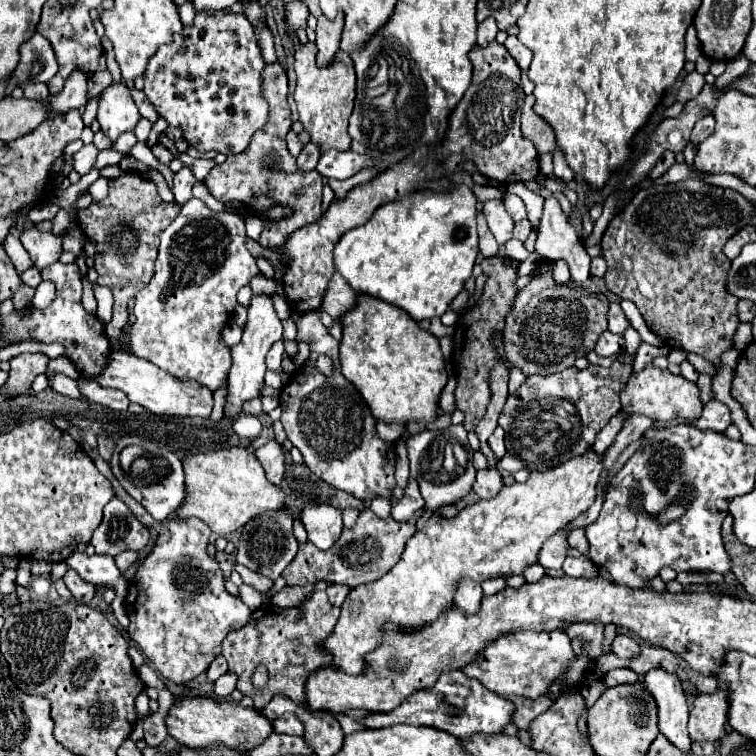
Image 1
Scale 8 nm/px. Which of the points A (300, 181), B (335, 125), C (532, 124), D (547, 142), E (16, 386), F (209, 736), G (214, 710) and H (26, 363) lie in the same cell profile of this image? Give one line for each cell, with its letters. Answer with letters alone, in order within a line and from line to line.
A
B
C D
E H
F G

